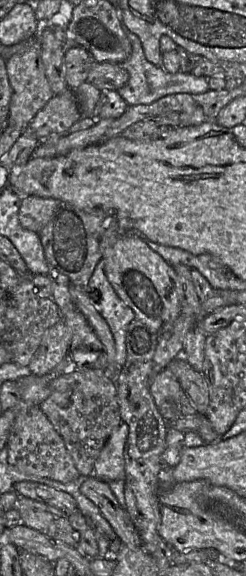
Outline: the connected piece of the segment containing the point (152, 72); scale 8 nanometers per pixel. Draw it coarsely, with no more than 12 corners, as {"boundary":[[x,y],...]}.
{"boundary":[[127,30],[129,73],[117,92],[129,106],[165,96],[202,94],[206,77],[168,73],[146,58],[140,38]]}

